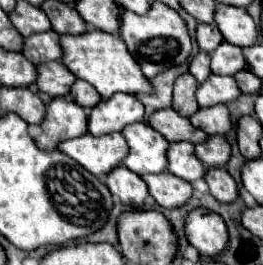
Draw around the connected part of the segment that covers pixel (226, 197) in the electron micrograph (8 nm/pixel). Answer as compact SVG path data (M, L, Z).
M209 169L207 175L205 175L205 181L209 185L209 193L217 201L233 203L235 199L239 199L237 183L233 181L233 177L225 169Z

